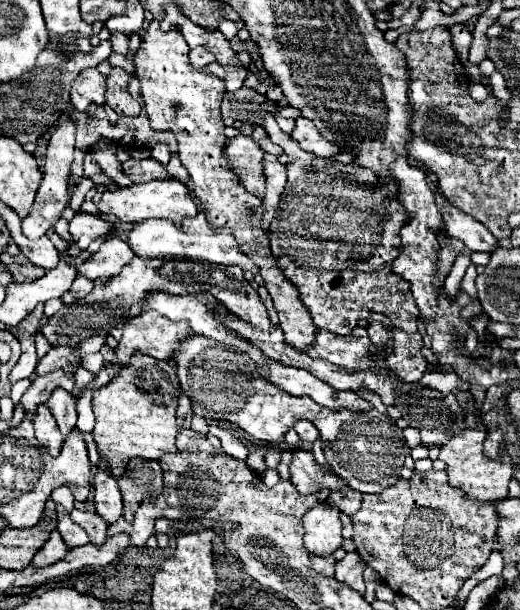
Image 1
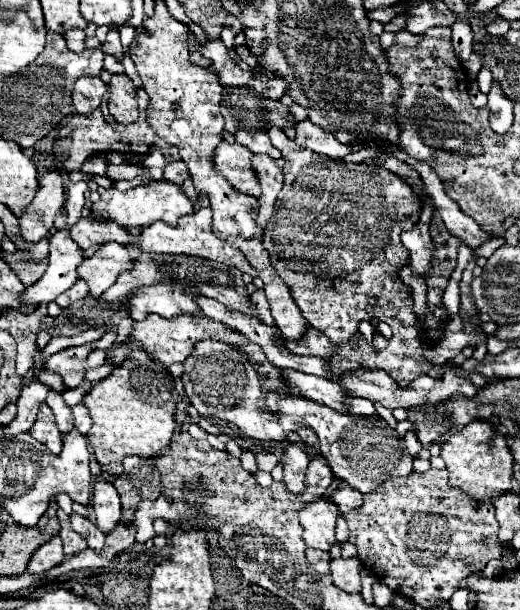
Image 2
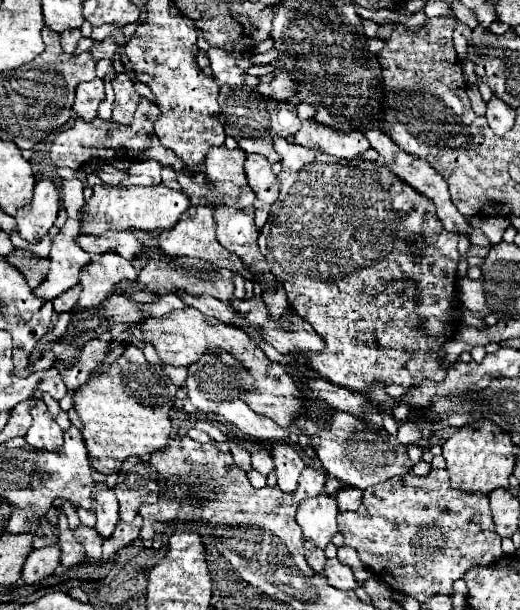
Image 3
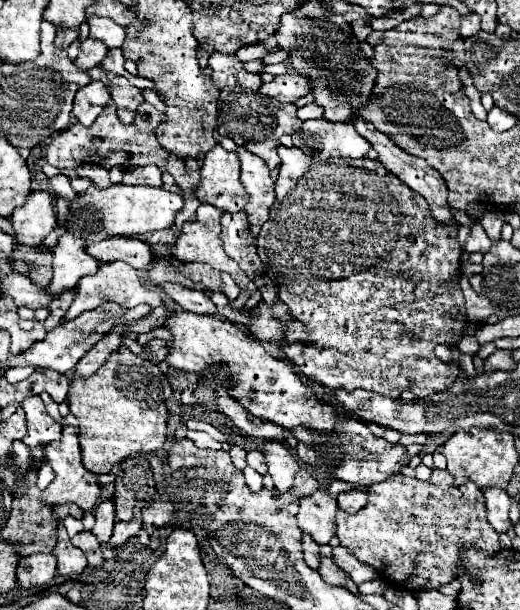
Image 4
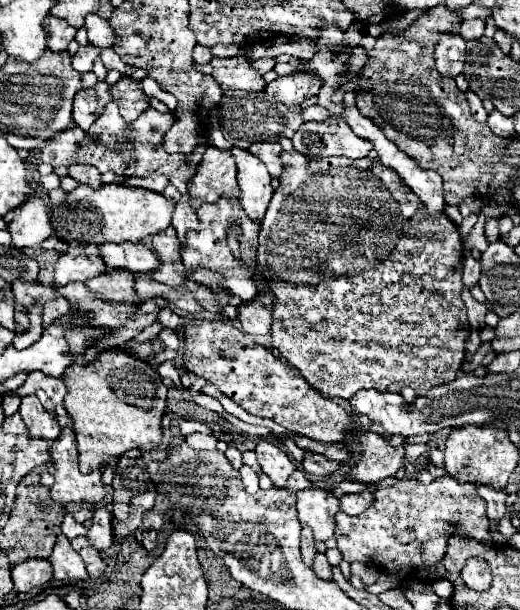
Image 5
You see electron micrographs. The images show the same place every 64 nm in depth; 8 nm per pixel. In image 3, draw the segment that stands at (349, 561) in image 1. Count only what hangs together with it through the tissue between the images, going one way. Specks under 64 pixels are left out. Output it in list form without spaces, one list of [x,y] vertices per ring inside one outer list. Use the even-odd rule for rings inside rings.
[[[328,558],[322,574],[326,576],[328,584],[332,584],[334,588],[340,588],[340,590],[354,590],[356,588],[356,580],[354,580],[352,570],[348,566],[340,564],[338,558]]]

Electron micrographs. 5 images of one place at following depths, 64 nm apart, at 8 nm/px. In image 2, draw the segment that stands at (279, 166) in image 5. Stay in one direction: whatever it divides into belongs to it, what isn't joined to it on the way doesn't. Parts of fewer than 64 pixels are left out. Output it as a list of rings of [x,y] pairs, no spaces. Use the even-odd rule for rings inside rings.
[[[238,130],[238,132],[236,132],[236,142],[242,144],[242,146],[246,146],[250,152],[268,154],[268,156],[274,158],[274,160],[282,156],[282,154],[270,144],[270,138],[268,138],[266,132],[254,132],[254,134],[250,134],[250,132],[246,132],[246,130]]]

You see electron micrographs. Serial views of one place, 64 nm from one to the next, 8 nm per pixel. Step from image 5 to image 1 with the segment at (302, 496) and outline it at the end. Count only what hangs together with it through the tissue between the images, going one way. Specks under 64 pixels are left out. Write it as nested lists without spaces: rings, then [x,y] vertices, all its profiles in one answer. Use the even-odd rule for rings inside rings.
[[[316,504],[310,508],[302,522],[304,522],[304,546],[312,554],[332,554],[342,544],[342,524],[338,520],[340,510],[330,504]]]

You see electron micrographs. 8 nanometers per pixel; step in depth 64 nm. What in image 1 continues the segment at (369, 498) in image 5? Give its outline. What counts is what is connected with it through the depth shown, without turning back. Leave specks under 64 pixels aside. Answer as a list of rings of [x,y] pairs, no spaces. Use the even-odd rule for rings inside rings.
[[[344,486],[342,490],[330,492],[330,496],[326,498],[326,502],[332,504],[332,506],[336,506],[336,508],[340,508],[340,512],[352,516],[360,508],[360,504],[362,504],[362,494],[356,492],[356,490],[352,490],[352,488],[348,488],[348,486]]]

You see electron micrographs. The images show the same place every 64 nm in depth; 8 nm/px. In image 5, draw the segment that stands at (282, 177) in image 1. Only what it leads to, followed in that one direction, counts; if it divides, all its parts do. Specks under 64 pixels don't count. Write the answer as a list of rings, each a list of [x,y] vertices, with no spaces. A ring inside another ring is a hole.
[[[232,148],[230,150],[238,168],[238,186],[240,186],[240,204],[248,218],[262,220],[266,214],[266,208],[272,198],[272,186],[270,176],[264,164],[256,156],[252,156],[248,150]]]

